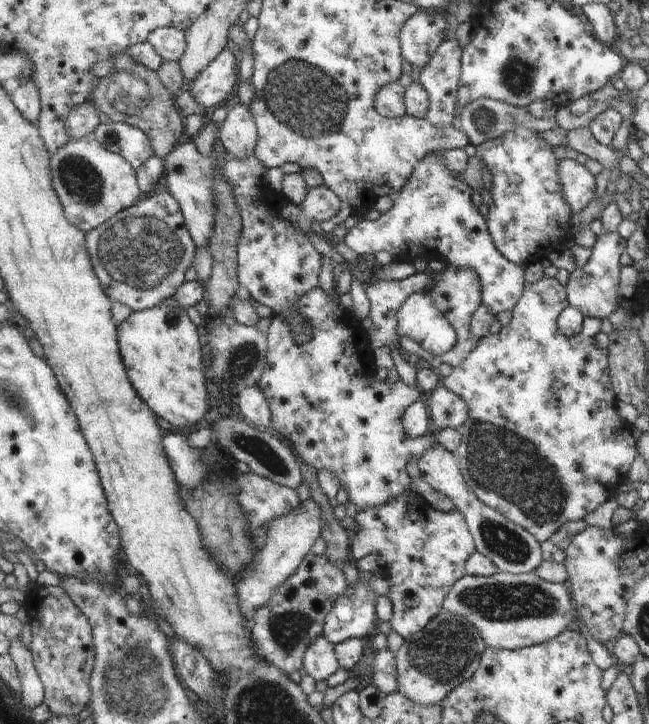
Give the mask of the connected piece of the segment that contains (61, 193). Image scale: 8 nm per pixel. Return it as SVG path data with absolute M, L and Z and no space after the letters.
M93 137L72 140L59 148L51 158L52 178L56 194L61 204L65 204L65 212L69 212L69 220L85 234L96 230L117 216L119 212L131 209L141 199L140 182L137 169L123 156L110 152L101 146Z

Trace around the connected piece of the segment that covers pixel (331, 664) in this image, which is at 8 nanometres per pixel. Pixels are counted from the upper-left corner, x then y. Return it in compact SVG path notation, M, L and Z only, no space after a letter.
M319 636L315 644L304 655L304 670L315 680L322 681L331 678L341 667L336 656L336 648L325 636Z

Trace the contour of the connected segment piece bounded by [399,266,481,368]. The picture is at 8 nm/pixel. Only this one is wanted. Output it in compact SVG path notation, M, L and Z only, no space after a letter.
M446 266L441 274L441 280L436 282L434 287L429 289L431 296L437 306L445 314L445 320L447 324L453 328L455 334L455 343L448 352L445 352L443 356L433 355L431 352L423 349L421 342L417 339L408 338L407 336L401 336L399 338L399 344L403 354L416 355L418 358L425 360L430 367L437 368L441 364L449 364L452 368L455 368L469 352L473 351L475 344L477 344L477 338L473 338L469 334L469 322L473 312L481 305L481 296L479 284L477 284L477 276L471 268L453 268L453 266Z

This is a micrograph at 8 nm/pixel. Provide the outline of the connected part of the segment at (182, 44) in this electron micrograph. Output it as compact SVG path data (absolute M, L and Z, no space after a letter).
M162 27L149 34L148 42L165 62L179 61L187 52L187 34L174 27Z

